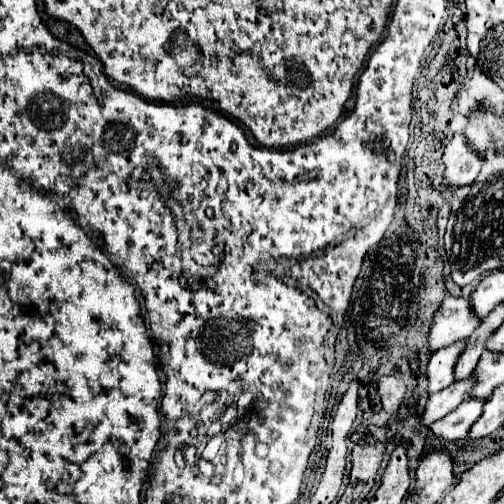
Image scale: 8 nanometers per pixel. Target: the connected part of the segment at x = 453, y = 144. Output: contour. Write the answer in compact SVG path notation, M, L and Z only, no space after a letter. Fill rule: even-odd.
M453 135L453 139L443 149L443 165L445 165L445 185L451 187L465 187L475 181L481 171L483 159L475 155L463 135Z

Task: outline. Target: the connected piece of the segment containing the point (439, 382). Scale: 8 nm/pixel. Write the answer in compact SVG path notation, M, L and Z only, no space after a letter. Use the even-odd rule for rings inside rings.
M459 341L451 347L439 349L437 353L433 353L429 357L429 363L427 363L427 381L429 381L427 393L429 395L437 393L453 383L453 367L455 367L463 347L465 347L465 341Z

